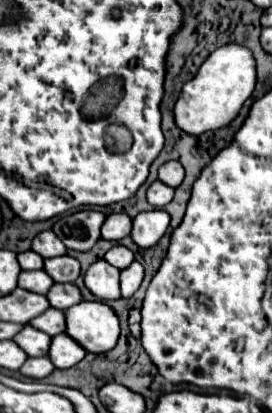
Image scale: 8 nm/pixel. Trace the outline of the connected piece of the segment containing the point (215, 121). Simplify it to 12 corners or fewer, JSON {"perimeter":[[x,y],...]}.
{"perimeter":[[220,46],[182,86],[178,128],[228,126],[256,84],[252,50]]}

